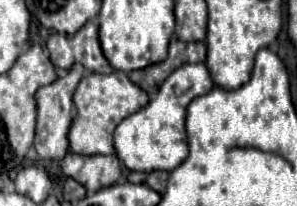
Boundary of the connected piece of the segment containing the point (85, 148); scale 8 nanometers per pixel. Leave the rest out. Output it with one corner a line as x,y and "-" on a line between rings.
115,71
109,74
87,73
79,83
73,101
77,107
77,119
73,121
69,131
71,151
79,155
113,155
113,131
117,123
145,107
149,103
149,97
123,71

